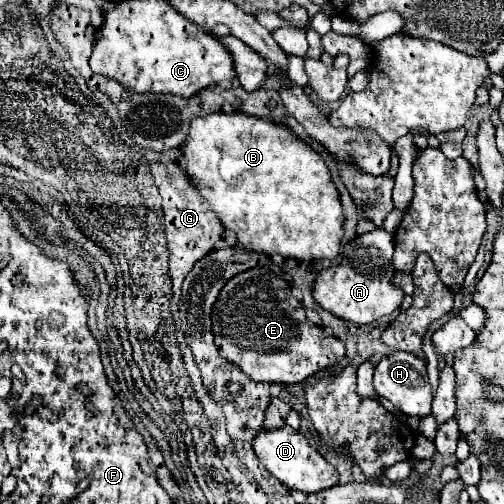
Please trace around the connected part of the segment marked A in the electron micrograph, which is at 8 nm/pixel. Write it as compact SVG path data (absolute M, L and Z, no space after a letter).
M382 228L350 240L342 248L342 262L318 274L312 290L314 300L324 310L356 324L368 324L382 316L392 314L394 310L398 310L404 298L402 290L390 284L390 278L394 274L392 254L394 254L394 236Z

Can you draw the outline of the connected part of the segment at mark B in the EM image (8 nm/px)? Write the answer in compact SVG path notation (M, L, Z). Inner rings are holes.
M218 112L218 114L210 114L208 118L194 118L192 124L190 124L188 136L182 144L182 156L186 160L186 174L192 180L192 184L198 188L198 192L208 202L208 206L218 214L222 226L236 232L236 242L242 244L244 248L258 252L258 254L268 254L268 256L280 254L282 258L294 258L294 260L324 260L324 258L334 260L338 256L340 240L344 236L344 230L342 230L344 214L342 214L342 208L340 208L336 186L330 178L330 172L328 172L322 156L316 150L312 150L308 144L304 144L300 138L296 138L286 126L278 126L274 122L260 120L256 116L248 116L248 114L242 114L242 112L232 112L232 114Z

